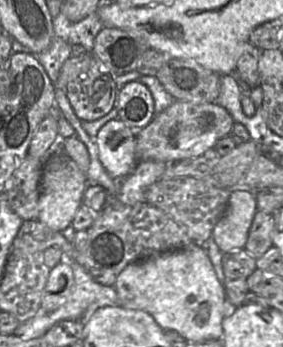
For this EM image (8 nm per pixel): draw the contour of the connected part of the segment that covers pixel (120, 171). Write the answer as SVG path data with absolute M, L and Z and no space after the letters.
M119 118L111 119L98 131L95 138L98 158L111 177L125 176L138 163L136 130L132 130Z

